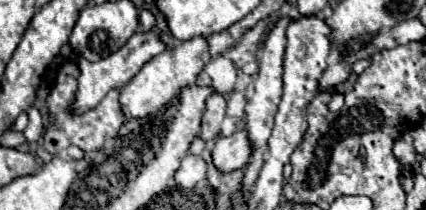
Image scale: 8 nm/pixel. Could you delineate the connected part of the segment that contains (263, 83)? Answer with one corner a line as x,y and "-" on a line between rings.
280,18
272,28
270,34
264,42
264,50
260,54
260,72
258,78
254,80
254,90
252,96
246,104
246,130
254,148
254,154
250,158
250,162
246,164
246,178
242,182
242,188
246,192
250,192
254,188
254,182
260,174
260,168
264,164
262,152
266,152
268,146
268,138
270,138
270,130
274,126
274,114
278,110
278,102
282,98
282,58
284,58
284,46
286,46
286,26
290,24
290,18

